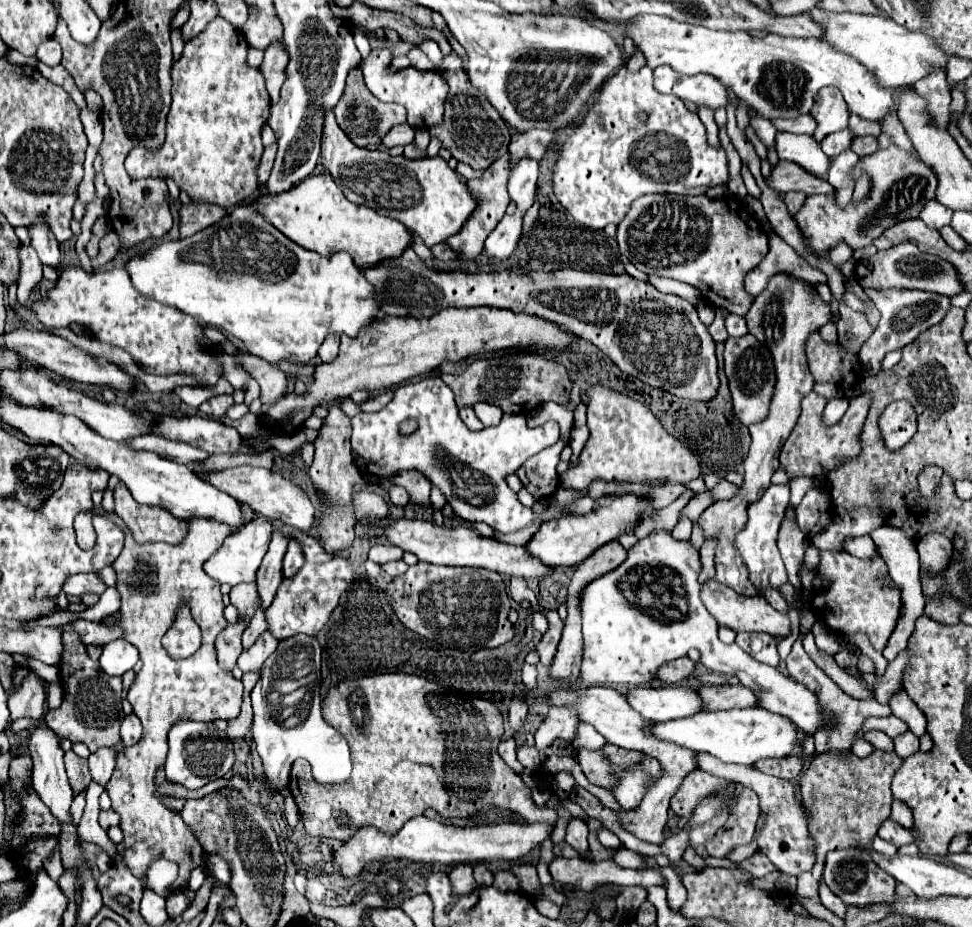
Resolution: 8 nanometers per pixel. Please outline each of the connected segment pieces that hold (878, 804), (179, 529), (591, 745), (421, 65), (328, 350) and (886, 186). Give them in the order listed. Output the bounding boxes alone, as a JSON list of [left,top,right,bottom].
[[797,751,903,899],[115,483,187,545],[571,722,607,750],[407,47,439,73],[319,335,339,363],[793,145,937,255]]

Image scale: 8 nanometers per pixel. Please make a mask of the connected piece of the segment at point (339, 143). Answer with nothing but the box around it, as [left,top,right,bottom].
[321,113,477,247]

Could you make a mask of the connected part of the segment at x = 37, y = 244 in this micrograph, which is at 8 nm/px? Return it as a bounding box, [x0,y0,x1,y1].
[29,223,61,269]

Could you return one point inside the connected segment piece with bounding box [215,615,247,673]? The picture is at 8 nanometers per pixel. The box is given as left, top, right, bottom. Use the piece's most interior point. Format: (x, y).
(228, 645)

